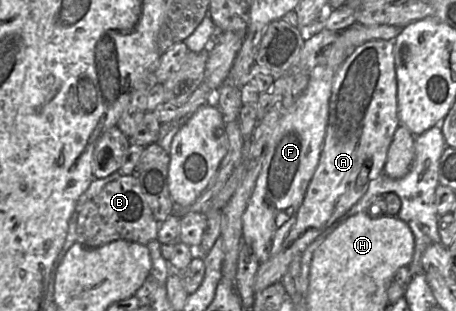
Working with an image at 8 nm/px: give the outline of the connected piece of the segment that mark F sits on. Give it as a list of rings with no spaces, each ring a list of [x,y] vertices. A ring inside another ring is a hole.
[[[356,22],[341,31],[329,51],[327,64],[311,72],[304,94],[290,110],[283,111],[242,216],[242,236],[251,245],[260,263],[269,260],[280,249],[296,220],[318,165],[326,135],[332,81],[337,68],[358,46],[373,39],[393,41],[402,28],[395,25],[365,26]]]

